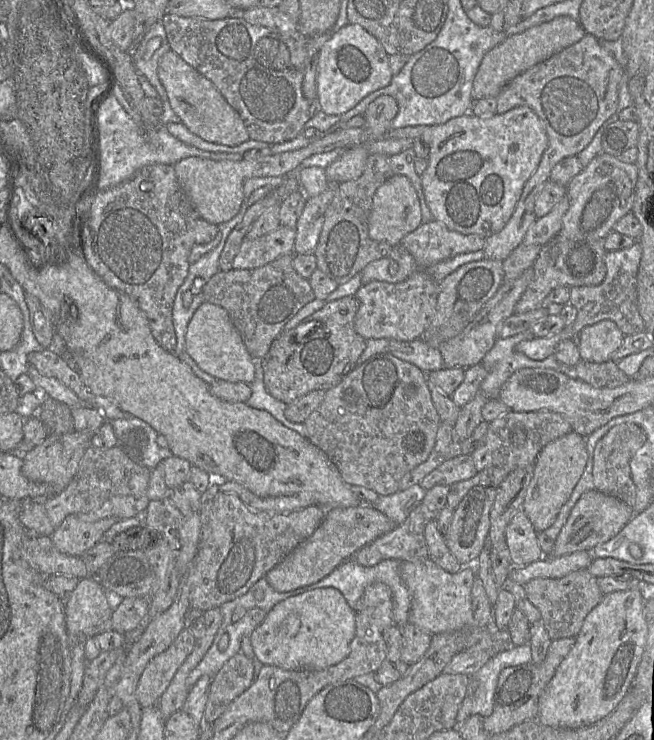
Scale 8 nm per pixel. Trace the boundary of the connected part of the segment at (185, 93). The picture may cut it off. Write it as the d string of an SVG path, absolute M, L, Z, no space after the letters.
M170 50L162 56L158 75L172 110L190 132L207 142L225 146L237 146L250 139L241 117L215 85L178 54Z

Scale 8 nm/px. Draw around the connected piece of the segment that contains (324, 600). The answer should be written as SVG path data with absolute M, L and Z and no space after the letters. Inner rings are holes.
M332 587L319 588L304 592L300 595L285 599L276 604L266 615L265 619L256 627L249 636L256 659L264 665L273 665L287 670L324 670L330 666L336 665L345 659L350 652L350 644L355 636L355 610L349 606L342 593Z

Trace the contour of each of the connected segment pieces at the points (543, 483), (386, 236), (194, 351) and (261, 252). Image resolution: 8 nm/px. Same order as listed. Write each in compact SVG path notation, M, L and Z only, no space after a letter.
M575 431L546 444L537 455L523 510L538 533L545 531L556 520L561 507L569 499L582 476L587 459L586 437Z
M393 174L375 192L369 215L371 239L389 245L400 245L402 239L422 224L422 214L417 192L404 175Z
M204 301L198 307L186 329L185 351L200 369L217 380L250 384L255 378L255 360L228 312L221 306Z
M279 226L257 239L244 239L233 260L233 269L255 269L277 258L294 254L296 229Z

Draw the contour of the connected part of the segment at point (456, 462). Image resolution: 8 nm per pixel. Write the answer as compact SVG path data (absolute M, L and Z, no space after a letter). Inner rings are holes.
M470 454L460 455L445 460L427 474L419 484L425 490L436 485L451 486L456 482L472 478L477 472L472 456Z

